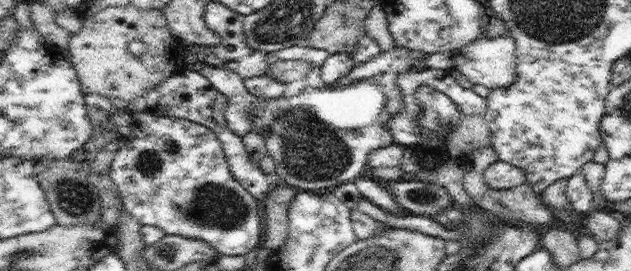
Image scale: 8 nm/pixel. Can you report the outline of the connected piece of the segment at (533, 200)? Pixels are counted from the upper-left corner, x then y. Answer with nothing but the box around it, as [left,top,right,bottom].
[457,146,556,226]

